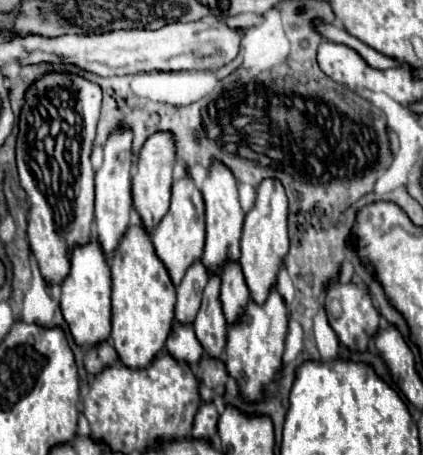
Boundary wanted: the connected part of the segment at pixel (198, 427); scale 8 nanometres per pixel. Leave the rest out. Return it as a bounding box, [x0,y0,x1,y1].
[191,401,219,439]

